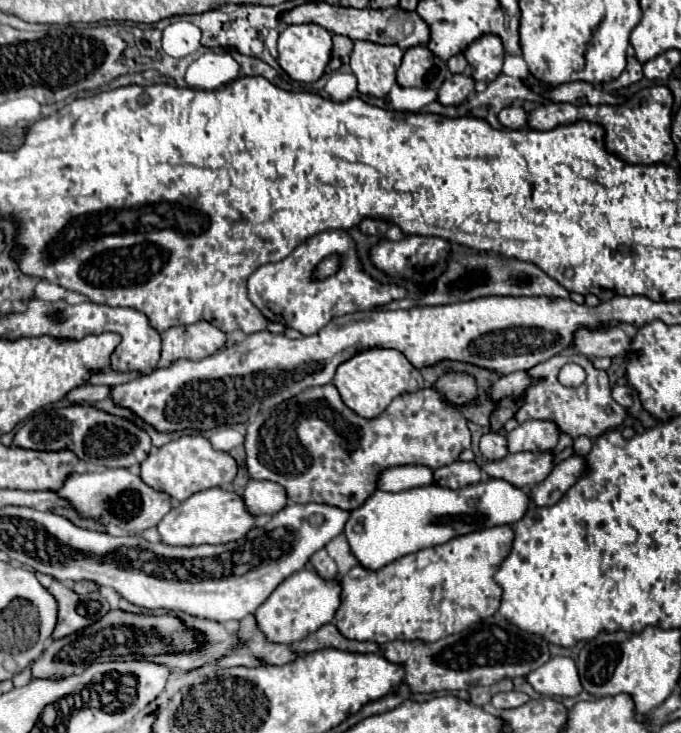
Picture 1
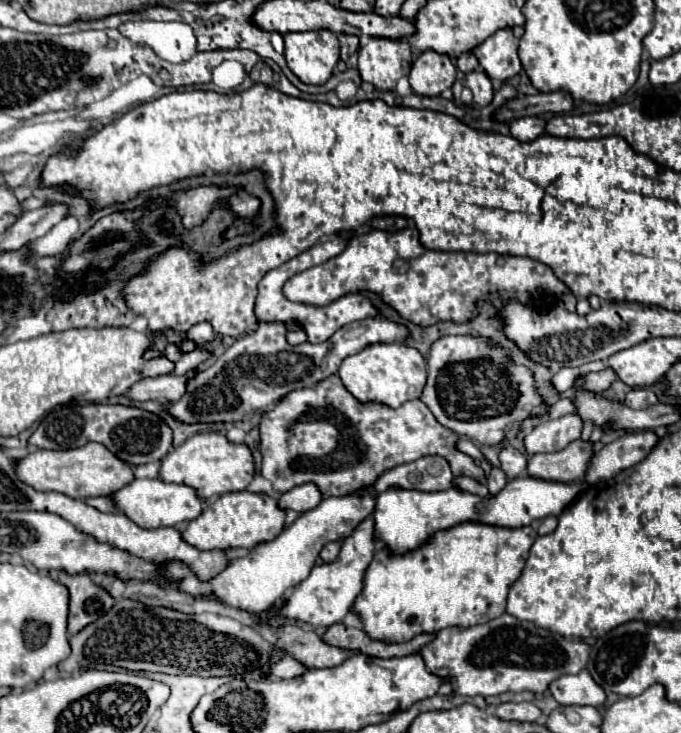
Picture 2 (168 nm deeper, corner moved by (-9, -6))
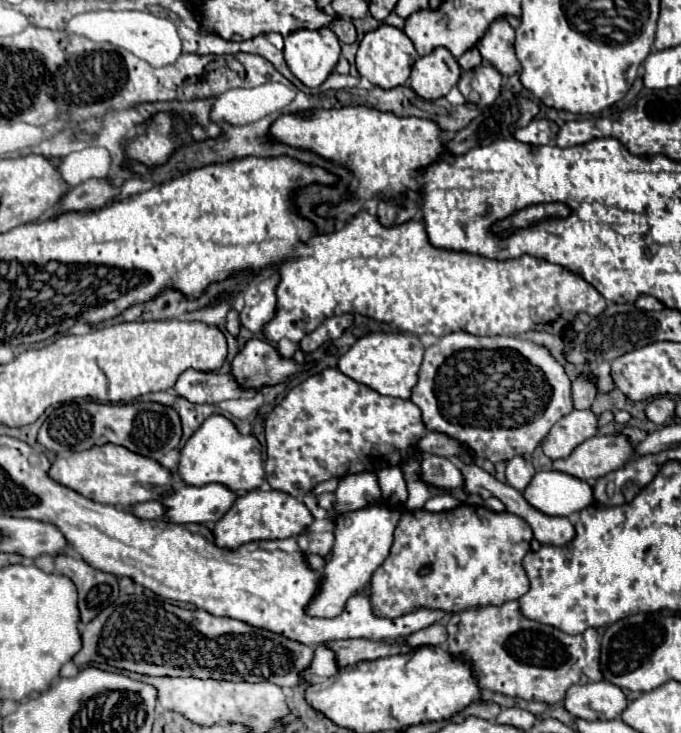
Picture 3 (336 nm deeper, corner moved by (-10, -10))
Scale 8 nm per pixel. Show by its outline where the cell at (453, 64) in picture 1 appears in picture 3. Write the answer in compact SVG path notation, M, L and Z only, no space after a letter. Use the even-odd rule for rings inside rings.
M477 48L467 50L467 52L459 58L459 66L461 66L463 70L471 70L471 68L475 68L475 66L479 66L479 64L481 64L481 54L479 54Z

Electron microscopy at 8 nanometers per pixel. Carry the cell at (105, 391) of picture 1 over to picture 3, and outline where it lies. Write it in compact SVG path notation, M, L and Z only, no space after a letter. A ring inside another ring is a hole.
M185 370L175 384L175 392L195 404L217 404L233 398L253 398L257 394L257 390L243 390L243 386L231 378L231 372L215 374L197 370Z

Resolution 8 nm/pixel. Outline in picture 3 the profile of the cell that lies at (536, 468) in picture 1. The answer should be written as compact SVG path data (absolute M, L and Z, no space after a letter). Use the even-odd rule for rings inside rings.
M597 434L577 446L569 458L555 460L553 468L581 480L597 480L631 460L631 454L635 454L635 444L625 434Z

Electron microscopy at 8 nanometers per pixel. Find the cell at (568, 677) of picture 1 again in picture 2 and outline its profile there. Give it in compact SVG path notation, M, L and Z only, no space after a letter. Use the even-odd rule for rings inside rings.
M582 670L578 674L564 674L548 686L558 704L564 706L600 706L606 700L604 690Z

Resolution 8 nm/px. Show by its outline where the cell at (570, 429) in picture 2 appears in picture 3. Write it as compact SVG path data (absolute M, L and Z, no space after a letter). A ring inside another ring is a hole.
M573 410L571 414L563 416L555 426L549 430L545 436L541 448L551 460L567 458L575 446L585 442L587 438L593 438L599 428L597 428L597 414L591 410Z

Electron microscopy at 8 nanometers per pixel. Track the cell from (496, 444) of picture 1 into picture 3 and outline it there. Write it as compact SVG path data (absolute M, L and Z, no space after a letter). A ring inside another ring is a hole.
M515 456L513 460L507 462L507 470L505 470L507 482L519 492L523 492L527 488L527 484L533 478L533 474L535 474L533 464L527 458L523 458L523 456Z

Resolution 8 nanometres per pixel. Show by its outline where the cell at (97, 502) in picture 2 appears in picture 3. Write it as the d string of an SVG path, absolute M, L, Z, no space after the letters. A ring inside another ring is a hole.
M143 502L143 504L131 506L129 510L131 510L135 516L139 516L139 518L149 518L149 520L153 520L153 518L165 518L165 512L167 512L167 508L165 508L163 502Z

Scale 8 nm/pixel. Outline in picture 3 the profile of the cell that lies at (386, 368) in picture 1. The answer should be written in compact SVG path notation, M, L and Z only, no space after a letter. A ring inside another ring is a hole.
M375 332L359 338L337 362L339 370L359 384L373 388L383 396L397 396L407 400L417 382L417 372L423 360L423 344L415 334Z

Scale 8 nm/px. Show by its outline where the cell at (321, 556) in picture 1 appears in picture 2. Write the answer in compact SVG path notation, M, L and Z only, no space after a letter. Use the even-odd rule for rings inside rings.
M330 542L330 544L326 544L326 546L322 548L320 558L322 558L326 564L330 564L330 562L334 562L334 560L338 558L338 554L340 554L340 542Z

